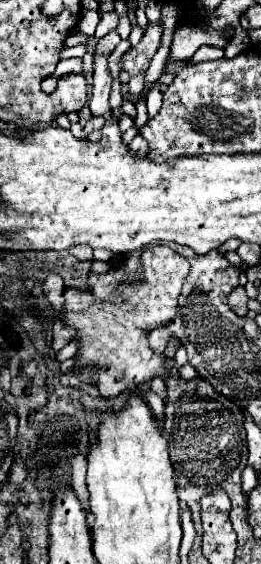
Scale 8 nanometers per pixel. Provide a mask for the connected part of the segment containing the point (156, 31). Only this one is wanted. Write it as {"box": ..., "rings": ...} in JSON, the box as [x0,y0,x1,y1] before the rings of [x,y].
{"box":[120,22,162,76],"rings":[[[148,22],[142,40],[136,46],[132,46],[126,54],[122,54],[120,68],[130,76],[146,74],[152,56],[160,48],[160,42],[162,42],[162,22]]]}

